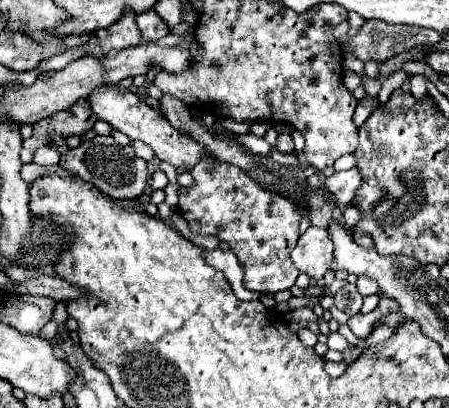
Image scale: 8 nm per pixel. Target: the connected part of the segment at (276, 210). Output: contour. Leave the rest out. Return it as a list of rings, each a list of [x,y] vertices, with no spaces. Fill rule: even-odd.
[[[216,161],[216,169],[196,165],[190,171],[194,185],[178,192],[178,211],[188,221],[192,233],[222,235],[244,269],[244,287],[258,293],[278,293],[294,287],[298,269],[290,261],[290,251],[300,237],[300,213],[286,197],[262,189],[240,167]]]

